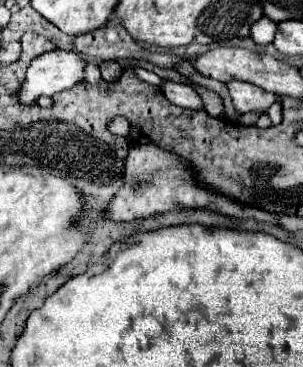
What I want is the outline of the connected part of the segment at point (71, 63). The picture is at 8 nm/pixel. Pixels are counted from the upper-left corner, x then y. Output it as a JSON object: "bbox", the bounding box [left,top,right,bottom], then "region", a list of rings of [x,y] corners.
{"bbox":[19,50,87,104],"region":[[[53,50],[37,56],[29,70],[25,84],[19,90],[19,100],[23,104],[33,104],[39,94],[53,96],[55,92],[67,90],[83,80],[87,60],[69,50]]]}

